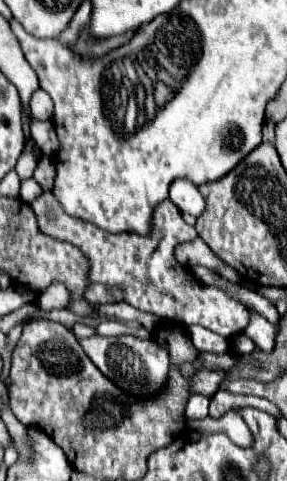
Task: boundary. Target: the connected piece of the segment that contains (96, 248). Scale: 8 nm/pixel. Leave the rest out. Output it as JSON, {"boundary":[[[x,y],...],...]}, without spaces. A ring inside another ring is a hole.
{"boundary":[[[50,191],[32,201],[32,209],[36,211],[42,233],[48,233],[50,237],[56,237],[60,241],[68,241],[84,251],[84,255],[90,259],[90,281],[122,285],[126,301],[136,309],[154,313],[162,319],[180,321],[186,327],[202,325],[226,337],[238,335],[248,327],[250,309],[244,303],[230,299],[224,291],[216,287],[208,287],[196,281],[196,277],[174,259],[174,247],[184,241],[194,241],[198,233],[182,219],[180,209],[176,209],[172,201],[162,201],[156,207],[152,219],[152,233],[148,237],[140,237],[134,233],[114,235],[102,231],[88,221],[70,217],[62,211]]]}

